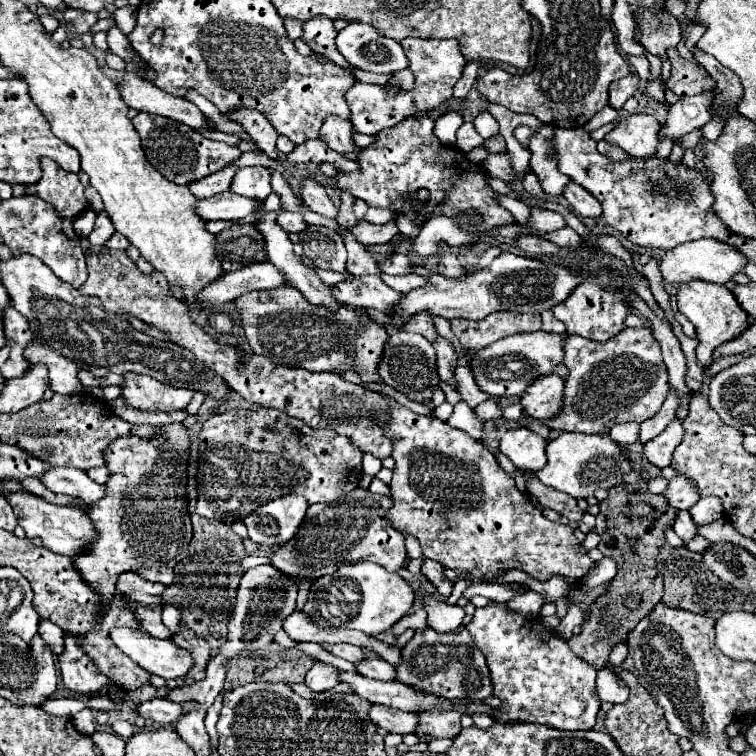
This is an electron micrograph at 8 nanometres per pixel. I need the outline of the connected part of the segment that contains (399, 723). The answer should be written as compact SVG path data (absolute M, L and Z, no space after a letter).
M372 704L368 710L370 720L386 730L386 732L394 732L394 734L410 734L416 730L416 714L404 714L402 710L392 710L388 706L380 706L380 704Z

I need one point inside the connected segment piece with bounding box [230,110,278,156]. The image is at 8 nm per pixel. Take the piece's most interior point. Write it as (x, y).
(259, 129)

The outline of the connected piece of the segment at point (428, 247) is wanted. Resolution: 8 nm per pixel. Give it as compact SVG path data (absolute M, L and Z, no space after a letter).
M436 216L422 226L422 230L416 238L412 238L412 252L420 254L424 258L426 256L436 256L440 244L446 244L446 246L454 248L454 246L470 244L472 238L474 238L472 234L462 230L460 222L456 222L452 218Z

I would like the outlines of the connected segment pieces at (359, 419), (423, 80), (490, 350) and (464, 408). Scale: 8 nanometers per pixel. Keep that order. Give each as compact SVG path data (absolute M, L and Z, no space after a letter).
M90 246L86 250L86 264L90 274L88 280L78 288L80 294L100 298L104 310L112 314L132 314L134 318L150 326L160 326L160 330L166 330L166 334L174 342L194 352L200 362L216 370L246 402L282 410L292 418L308 422L308 426L312 428L332 428L352 438L352 444L356 444L362 452L368 452L380 460L392 454L392 442L388 442L388 438L380 434L380 418L384 418L384 398L376 398L370 388L346 382L342 376L332 372L312 374L304 368L278 366L266 356L244 356L234 346L214 342L208 332L192 322L184 302L168 296L168 280L164 278L164 274L142 274L136 268L136 262L132 262L124 250Z
M406 38L402 42L404 52L410 60L410 70L416 76L414 90L404 90L402 94L390 96L382 86L376 84L362 84L356 82L352 90L346 94L346 102L352 112L352 124L356 132L362 134L378 134L384 128L396 126L402 118L408 118L408 114L416 116L430 108L438 108L442 102L446 102L452 96L452 88L456 80L462 76L464 70L464 56L460 54L460 46L456 40L420 40L420 38Z
M528 332L528 334L514 334L502 340L488 344L486 348L478 350L472 356L470 370L480 390L488 392L490 396L520 396L532 380L544 374L552 374L554 366L562 362L562 346L566 334L548 334L548 332Z
M462 400L454 406L454 414L448 418L448 424L452 428L464 430L466 434L470 434L470 438L480 440L482 438L482 430L484 430L484 422L474 414L474 410Z

